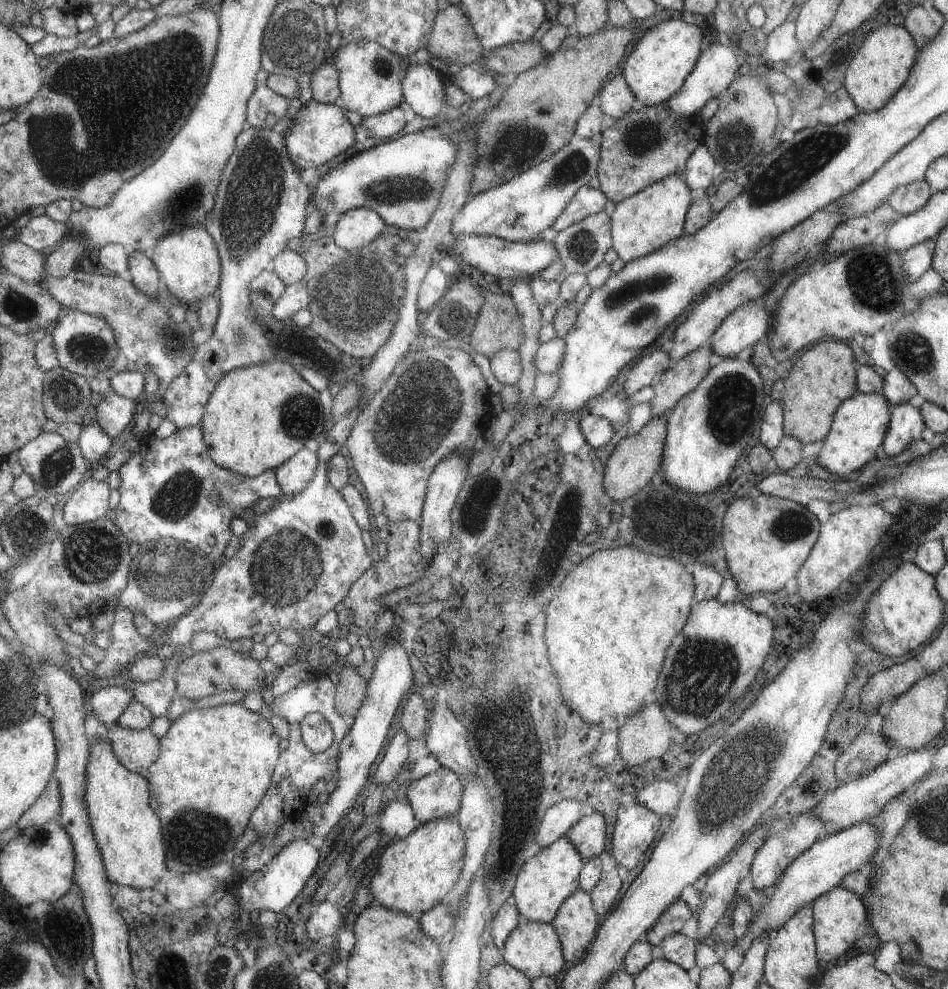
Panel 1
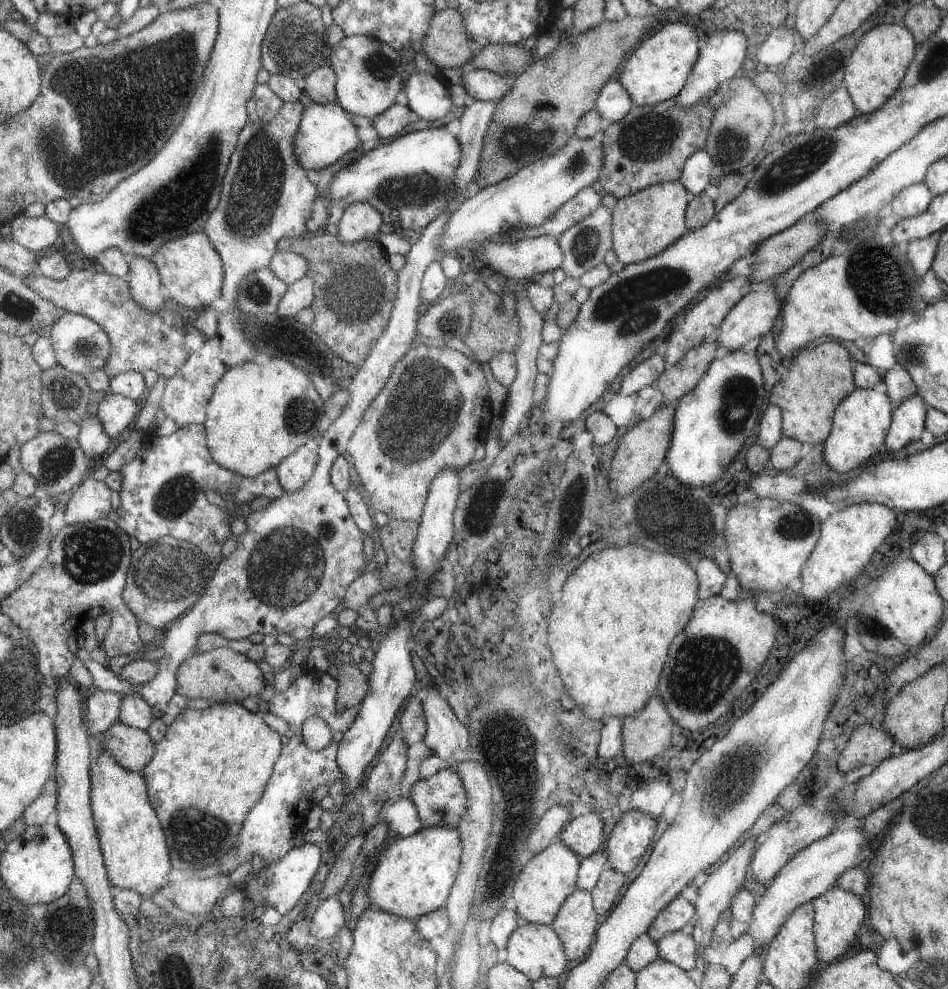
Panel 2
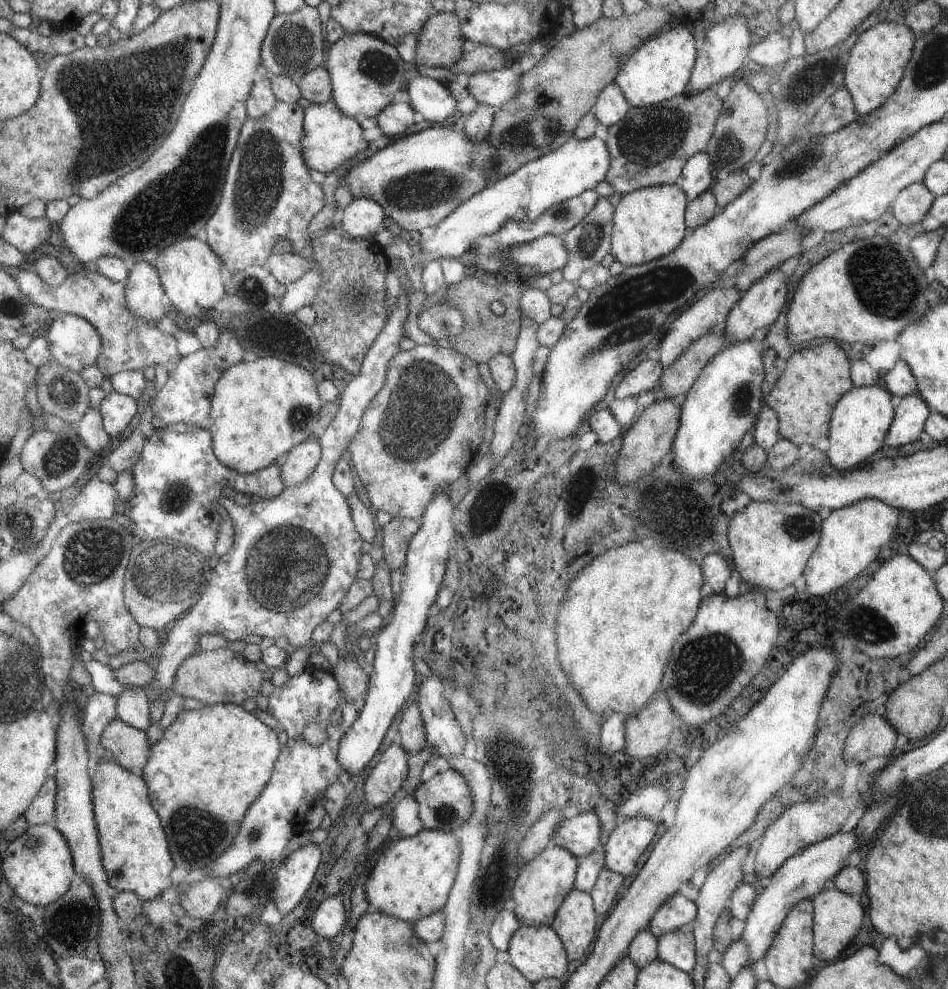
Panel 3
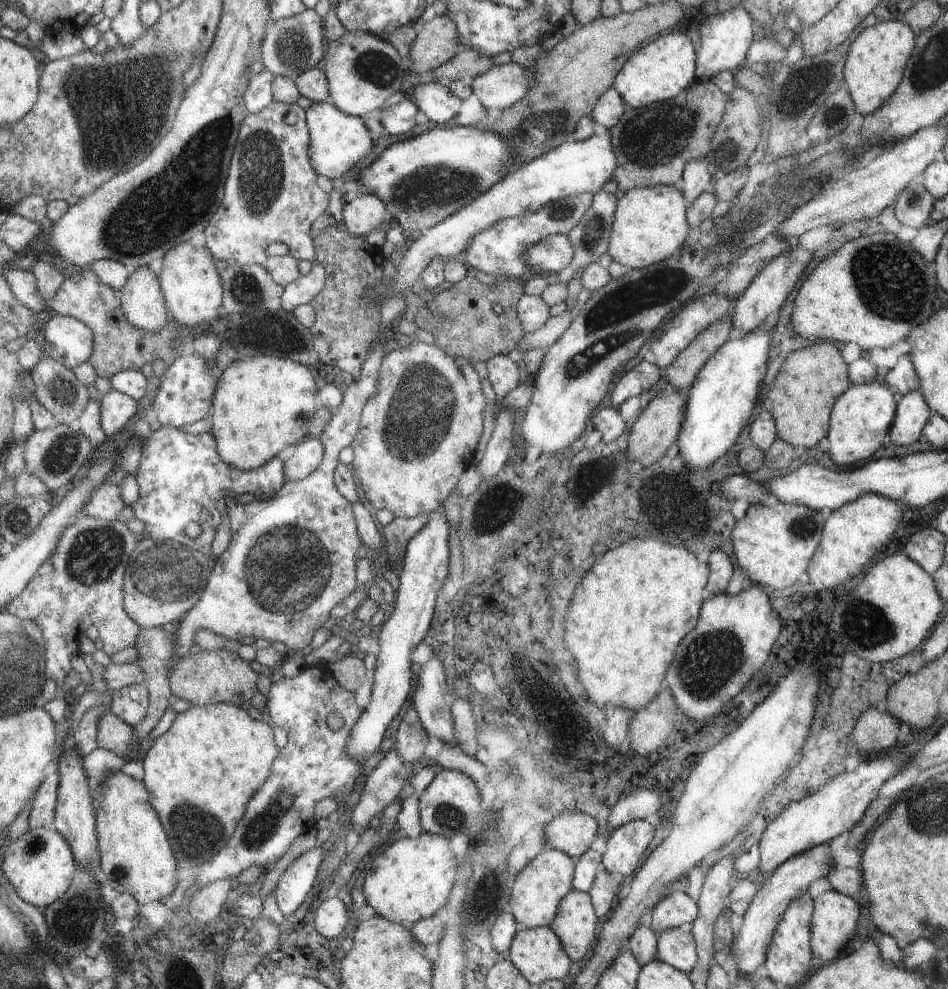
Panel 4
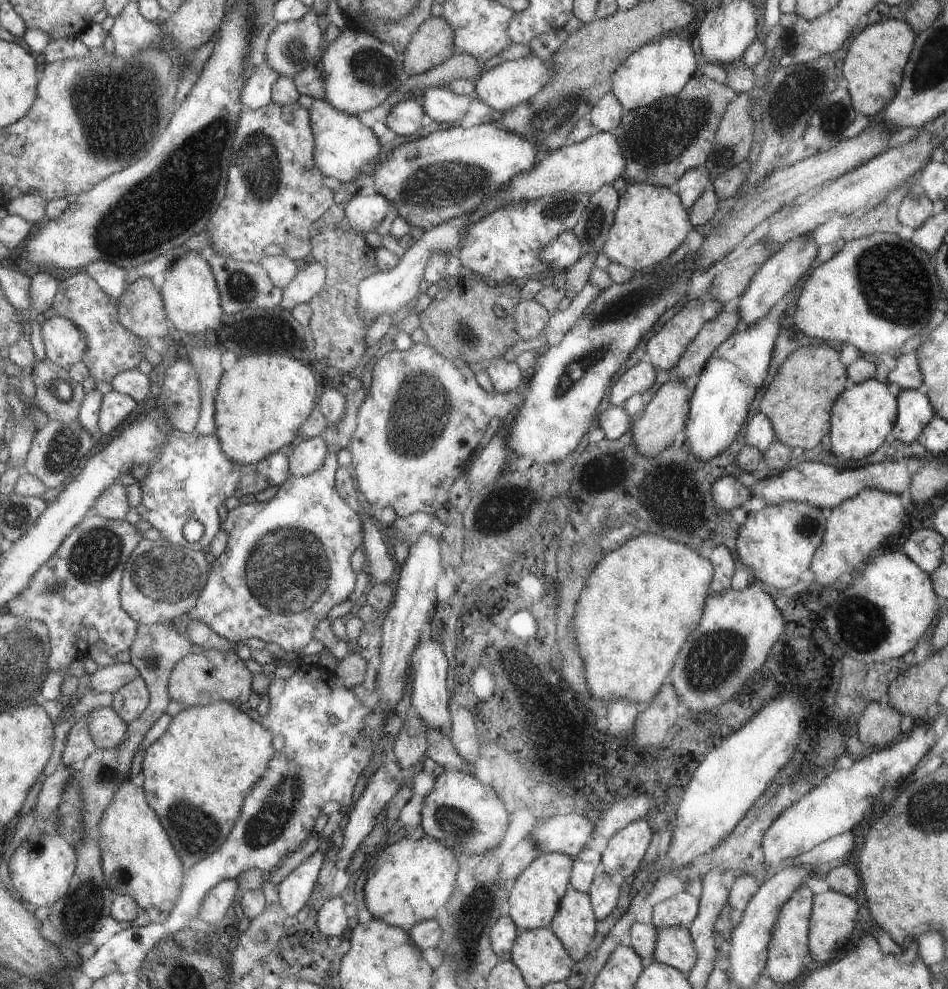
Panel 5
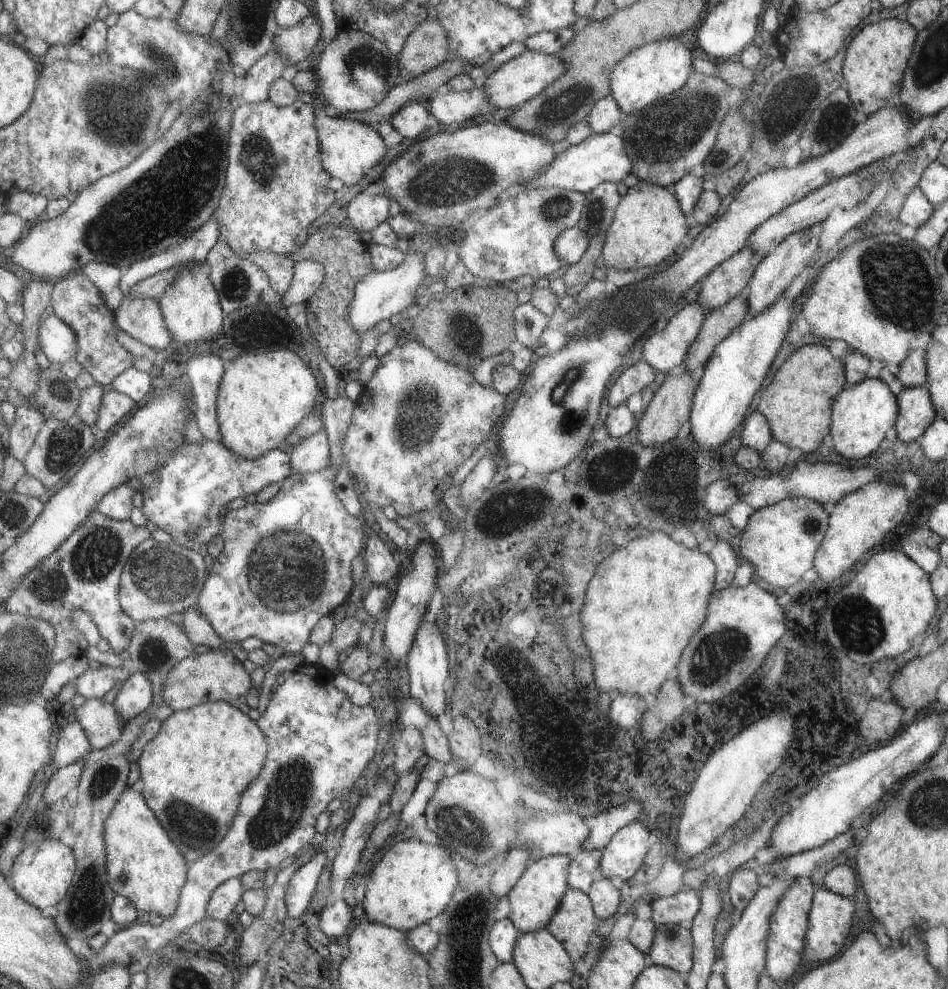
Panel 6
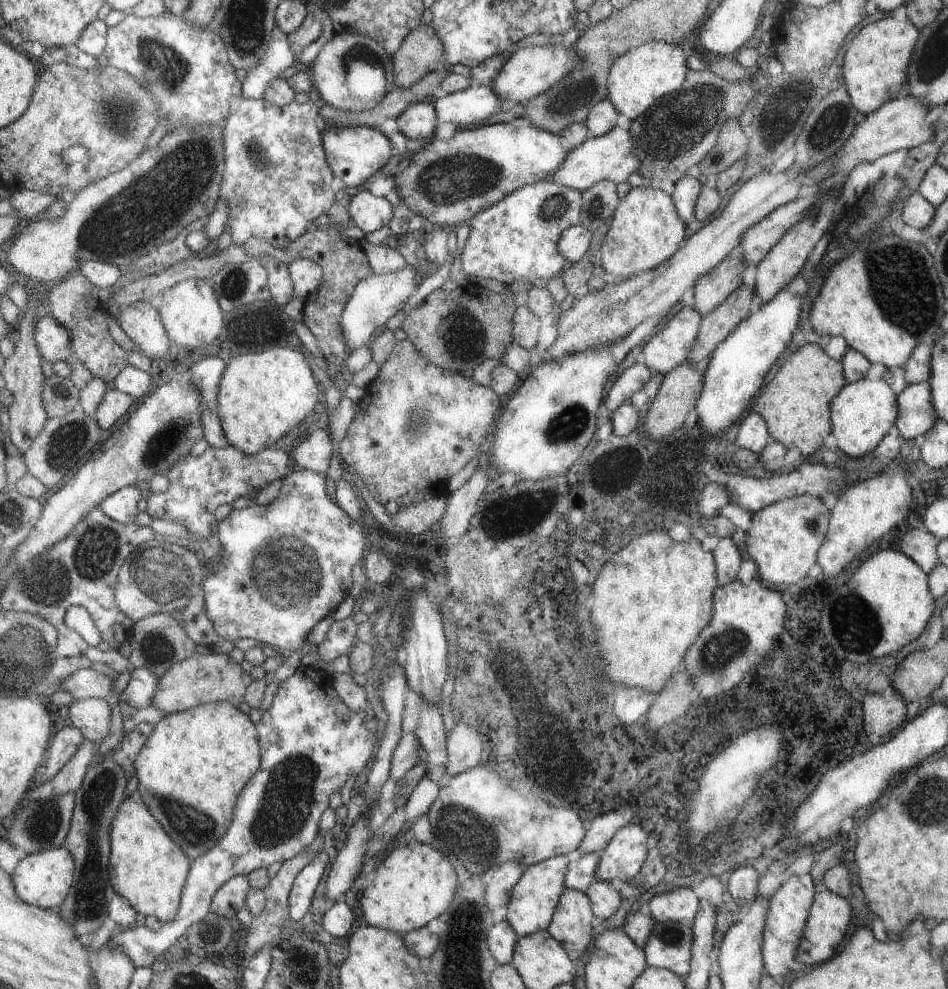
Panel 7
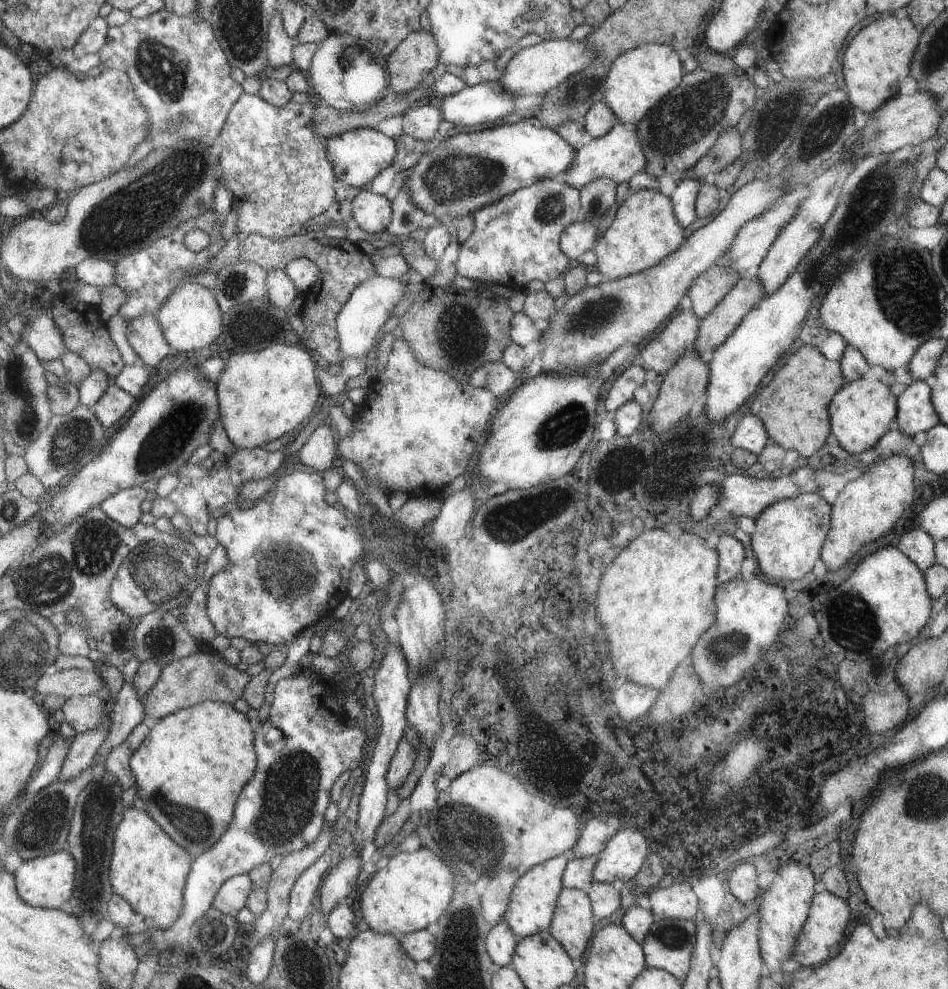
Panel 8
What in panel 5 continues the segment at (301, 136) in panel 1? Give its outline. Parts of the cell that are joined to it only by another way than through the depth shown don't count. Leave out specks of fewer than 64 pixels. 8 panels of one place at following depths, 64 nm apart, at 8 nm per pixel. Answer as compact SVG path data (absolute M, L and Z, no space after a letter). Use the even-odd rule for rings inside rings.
M314 100L309 109L315 135L314 153L317 166L325 176L332 176L341 183L355 181L360 172L380 155L380 138L373 134L370 127L364 126L357 116L339 112L326 100Z

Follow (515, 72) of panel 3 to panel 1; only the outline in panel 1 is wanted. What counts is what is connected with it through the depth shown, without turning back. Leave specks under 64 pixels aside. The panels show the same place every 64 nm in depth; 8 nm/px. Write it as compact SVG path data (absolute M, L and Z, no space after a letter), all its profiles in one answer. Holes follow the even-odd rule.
M480 65L465 66L450 79L461 86L473 99L489 96L497 88L497 82L493 73L483 69Z

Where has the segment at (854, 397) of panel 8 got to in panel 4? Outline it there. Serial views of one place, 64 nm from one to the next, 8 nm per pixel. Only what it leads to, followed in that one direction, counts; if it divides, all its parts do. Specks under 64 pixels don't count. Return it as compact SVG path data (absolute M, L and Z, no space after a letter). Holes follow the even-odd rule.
M860 356L848 364L847 374L851 386L833 403L826 434L828 456L839 468L868 460L886 438L896 407L896 396L889 392L887 385L874 379L876 370L865 357Z

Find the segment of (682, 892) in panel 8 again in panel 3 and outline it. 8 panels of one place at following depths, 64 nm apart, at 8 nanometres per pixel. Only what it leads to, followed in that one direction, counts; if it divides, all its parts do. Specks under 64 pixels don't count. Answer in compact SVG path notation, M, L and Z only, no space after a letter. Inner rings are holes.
M675 893L652 914L646 929L657 938L660 934L677 930L692 920L695 913L696 906L692 897Z

